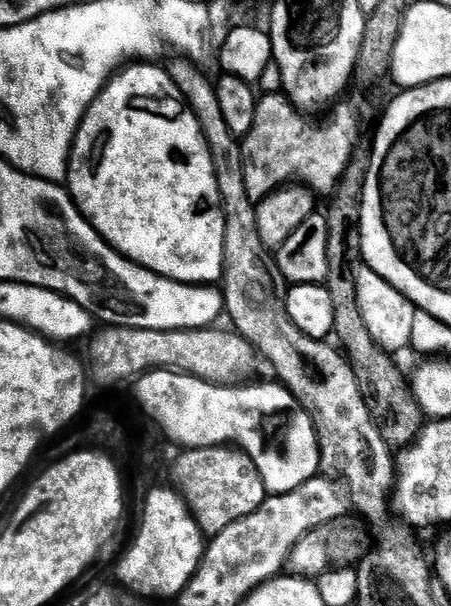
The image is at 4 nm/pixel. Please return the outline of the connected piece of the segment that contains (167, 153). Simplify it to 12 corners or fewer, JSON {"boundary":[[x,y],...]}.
{"boundary":[[123,67],[70,147],[73,207],[182,284],[222,278],[208,142],[169,71]]}

